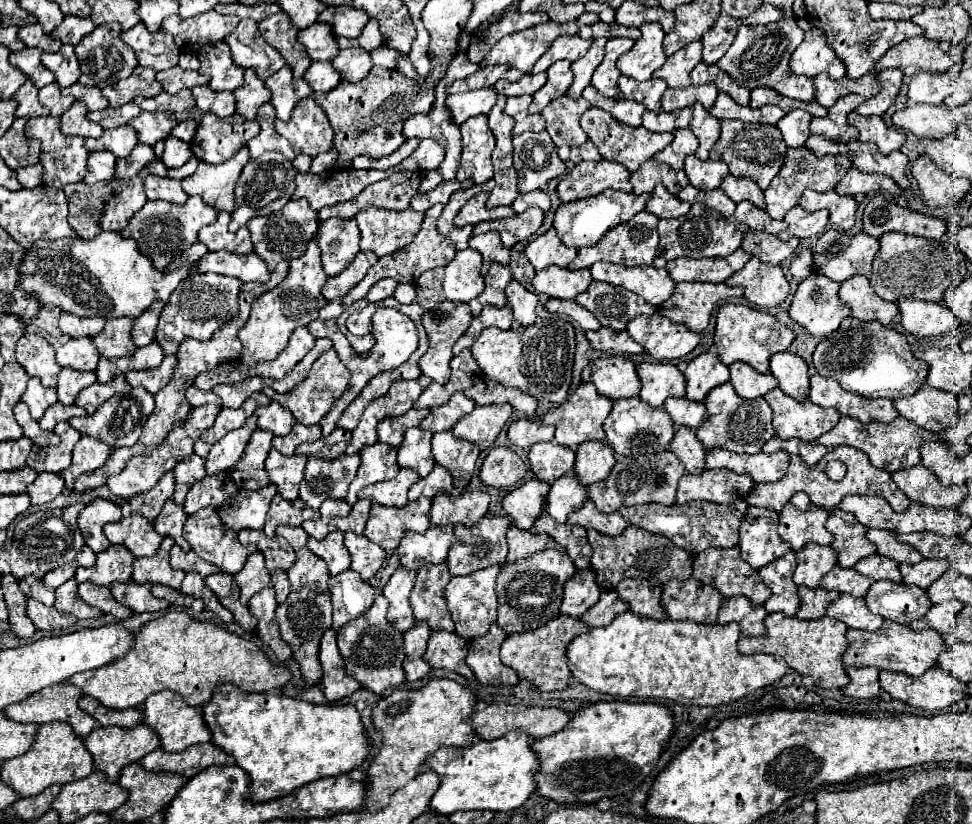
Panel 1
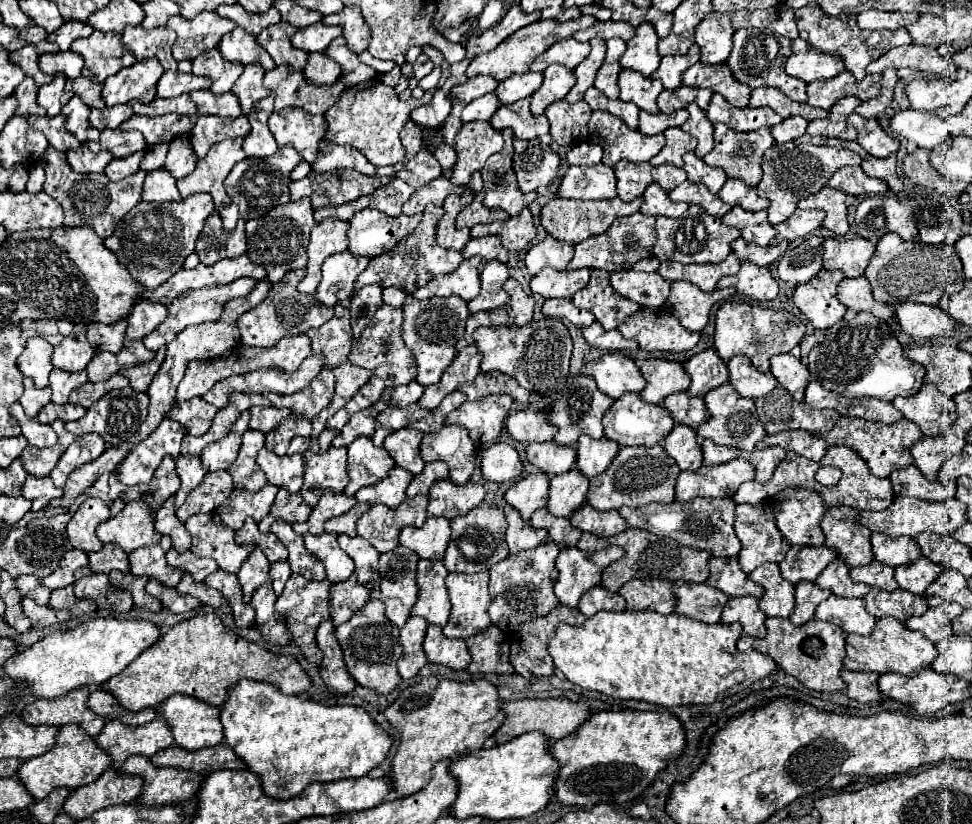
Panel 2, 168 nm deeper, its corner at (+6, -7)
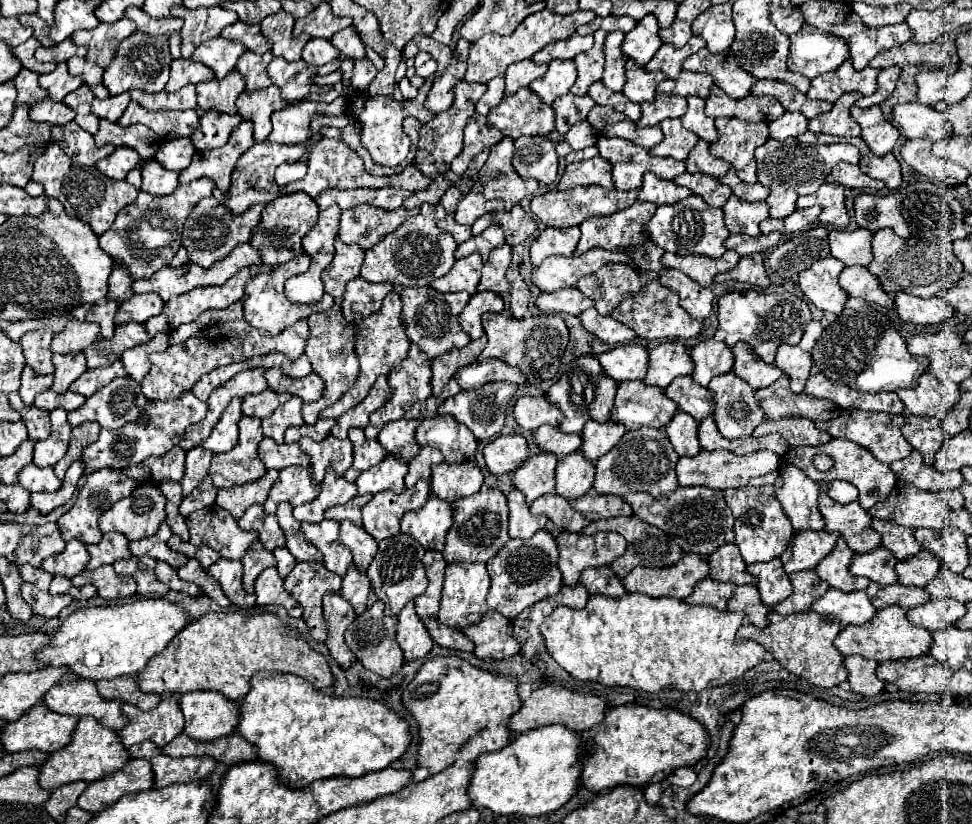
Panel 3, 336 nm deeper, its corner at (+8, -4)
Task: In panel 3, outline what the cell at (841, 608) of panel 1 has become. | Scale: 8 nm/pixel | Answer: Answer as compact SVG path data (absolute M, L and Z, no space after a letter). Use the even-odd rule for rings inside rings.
M830 587L816 603L812 605L822 617L838 619L842 625L864 625L874 613L874 605L866 597L866 591L838 591Z

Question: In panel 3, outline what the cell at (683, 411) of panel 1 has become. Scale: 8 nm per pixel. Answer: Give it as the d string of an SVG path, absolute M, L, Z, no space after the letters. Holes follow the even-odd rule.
M690 375L676 377L668 385L666 395L672 401L676 401L676 405L682 411L690 413L696 421L702 421L704 417L714 413L714 395L712 395L712 391L708 391L708 387L696 385Z

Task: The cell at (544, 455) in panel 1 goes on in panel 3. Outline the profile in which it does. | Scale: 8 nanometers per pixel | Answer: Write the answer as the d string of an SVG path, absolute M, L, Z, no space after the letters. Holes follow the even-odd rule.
M542 425L534 431L534 439L538 447L546 453L554 453L556 457L564 457L568 453L574 453L582 445L582 435L580 433L562 433L560 427L552 425Z

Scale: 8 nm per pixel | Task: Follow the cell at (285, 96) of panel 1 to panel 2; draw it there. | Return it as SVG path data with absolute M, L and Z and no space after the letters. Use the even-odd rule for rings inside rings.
M276 66L274 70L266 72L264 86L276 96L274 112L292 106L304 108L310 114L324 114L346 88L342 82L332 84L332 88L316 88L314 84L306 84L302 72L292 72L286 66Z

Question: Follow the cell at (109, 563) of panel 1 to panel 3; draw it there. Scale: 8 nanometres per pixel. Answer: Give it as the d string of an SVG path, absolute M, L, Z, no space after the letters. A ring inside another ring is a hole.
M112 531L112 533L104 533L102 541L96 545L88 545L88 553L90 553L90 561L86 565L88 571L100 567L100 565L108 565L114 563L118 559L128 559L132 557L130 549L128 549L128 539L124 533Z

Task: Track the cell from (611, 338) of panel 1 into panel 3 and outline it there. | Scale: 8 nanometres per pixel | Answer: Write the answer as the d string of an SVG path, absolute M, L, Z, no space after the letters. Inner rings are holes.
M594 307L582 311L580 321L588 333L594 333L596 337L600 337L604 343L610 343L610 345L622 345L636 337L636 333L630 327L622 325L620 321L614 321L614 317L610 315L608 317L600 315Z

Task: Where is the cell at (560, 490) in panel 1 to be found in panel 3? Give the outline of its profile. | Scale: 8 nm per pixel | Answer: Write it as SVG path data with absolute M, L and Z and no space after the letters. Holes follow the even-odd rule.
M574 451L562 457L556 465L556 493L566 499L576 499L592 491L596 467L584 457L582 451Z

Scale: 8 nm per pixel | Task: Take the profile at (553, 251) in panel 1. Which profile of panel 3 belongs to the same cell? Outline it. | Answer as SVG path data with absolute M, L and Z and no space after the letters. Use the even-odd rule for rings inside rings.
M546 227L530 247L530 261L538 267L550 255L572 255L580 239L580 227Z

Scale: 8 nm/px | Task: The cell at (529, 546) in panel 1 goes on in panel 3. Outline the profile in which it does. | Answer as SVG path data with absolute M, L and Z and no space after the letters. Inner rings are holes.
M512 489L508 493L508 507L510 507L510 525L508 525L508 533L510 537L520 537L520 539L528 539L532 537L536 531L544 529L548 517L546 515L532 515L524 495L518 489Z

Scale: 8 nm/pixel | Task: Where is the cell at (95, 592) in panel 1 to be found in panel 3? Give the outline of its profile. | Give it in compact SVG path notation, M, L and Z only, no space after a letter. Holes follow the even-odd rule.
M104 565L94 571L82 571L72 577L72 585L76 587L82 587L86 583L92 583L102 599L120 599L136 593L136 581L132 577L118 575L112 565Z

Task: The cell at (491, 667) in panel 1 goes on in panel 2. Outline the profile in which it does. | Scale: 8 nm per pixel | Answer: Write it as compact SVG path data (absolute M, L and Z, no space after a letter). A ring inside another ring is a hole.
M490 626L474 636L468 636L466 646L470 650L472 662L468 666L470 674L514 674L514 668L508 660L508 638L500 632L500 628Z

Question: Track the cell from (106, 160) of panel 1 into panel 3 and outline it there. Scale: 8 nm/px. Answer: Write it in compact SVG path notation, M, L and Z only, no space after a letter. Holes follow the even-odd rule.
M70 121L68 125L52 125L52 141L58 143L64 153L78 165L94 165L114 151L112 145L96 147L92 135L76 121Z

